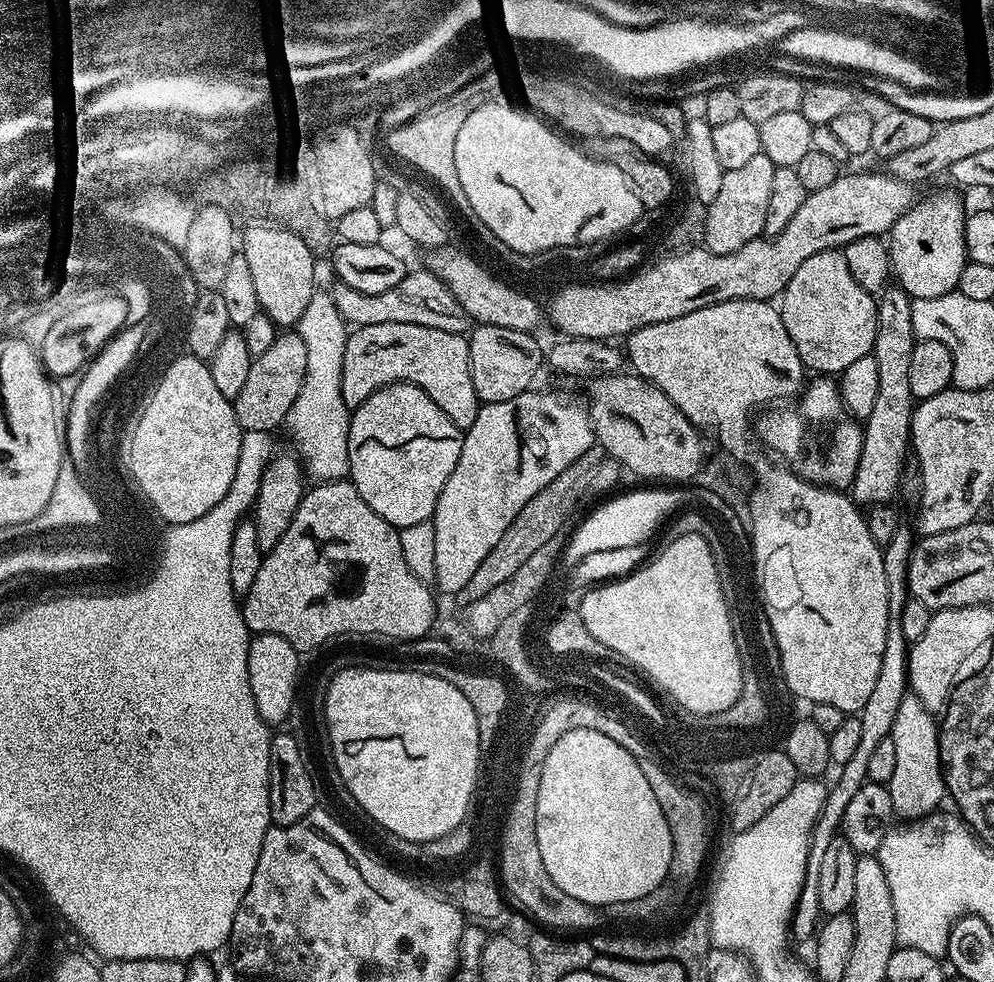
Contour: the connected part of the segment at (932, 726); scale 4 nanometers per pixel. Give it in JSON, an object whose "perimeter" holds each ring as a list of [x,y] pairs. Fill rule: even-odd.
{"perimeter":[[[906,695],[898,706],[890,739],[894,742],[894,774],[890,774],[886,787],[890,794],[893,813],[904,822],[919,820],[921,816],[929,816],[943,805],[940,804],[943,800],[946,800],[944,769],[940,767],[940,733],[933,713],[928,712],[926,706],[922,706],[922,702],[918,702],[916,696]]]}

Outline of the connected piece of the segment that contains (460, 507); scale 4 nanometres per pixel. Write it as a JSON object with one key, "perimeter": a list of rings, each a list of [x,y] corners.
{"perimeter":[[[529,390],[510,398],[506,402],[481,404],[474,426],[464,432],[462,454],[454,474],[446,478],[442,494],[438,494],[438,506],[434,510],[431,522],[434,526],[434,574],[435,587],[444,592],[459,594],[474,578],[474,570],[482,566],[482,558],[498,546],[502,534],[518,518],[518,514],[550,482],[554,482],[582,454],[586,454],[596,444],[596,430],[592,426],[592,417],[587,407],[579,404],[572,396],[564,392],[536,392]]]}

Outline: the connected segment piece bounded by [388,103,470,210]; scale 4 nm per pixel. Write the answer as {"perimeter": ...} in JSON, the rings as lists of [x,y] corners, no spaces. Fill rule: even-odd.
{"perimeter":[[[445,103],[437,104],[413,120],[393,127],[388,132],[388,148],[410,167],[425,172],[452,199],[454,207],[468,210],[470,201],[466,199],[466,190],[462,190],[462,182],[458,182],[458,166],[454,166],[454,141],[458,139],[459,115],[447,112],[446,108]]]}

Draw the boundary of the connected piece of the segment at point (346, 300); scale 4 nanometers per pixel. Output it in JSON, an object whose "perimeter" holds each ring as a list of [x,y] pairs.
{"perimeter":[[[427,270],[409,271],[398,282],[398,286],[390,286],[390,290],[382,290],[382,294],[362,294],[350,286],[340,284],[337,292],[331,297],[338,306],[338,314],[349,325],[378,326],[378,322],[406,322],[410,326],[430,326],[434,330],[467,333],[470,321],[466,310],[462,310],[462,302],[454,298],[454,294],[438,277]]]}

